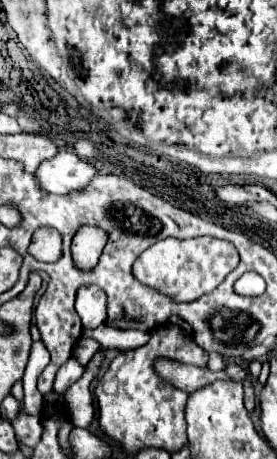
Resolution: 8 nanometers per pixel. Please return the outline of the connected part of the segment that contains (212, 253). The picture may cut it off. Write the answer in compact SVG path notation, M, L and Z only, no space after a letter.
M210 236L192 240L166 238L152 244L138 256L138 260L134 262L134 274L136 278L140 278L140 282L160 290L162 294L168 294L180 302L188 302L212 292L228 276L228 272L238 266L238 262L238 250L232 246L232 242Z

